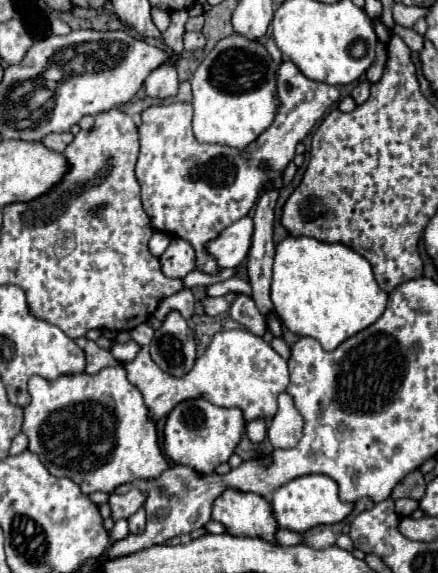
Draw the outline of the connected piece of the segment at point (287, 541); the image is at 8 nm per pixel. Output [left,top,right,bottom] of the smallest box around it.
[276,526,300,546]

